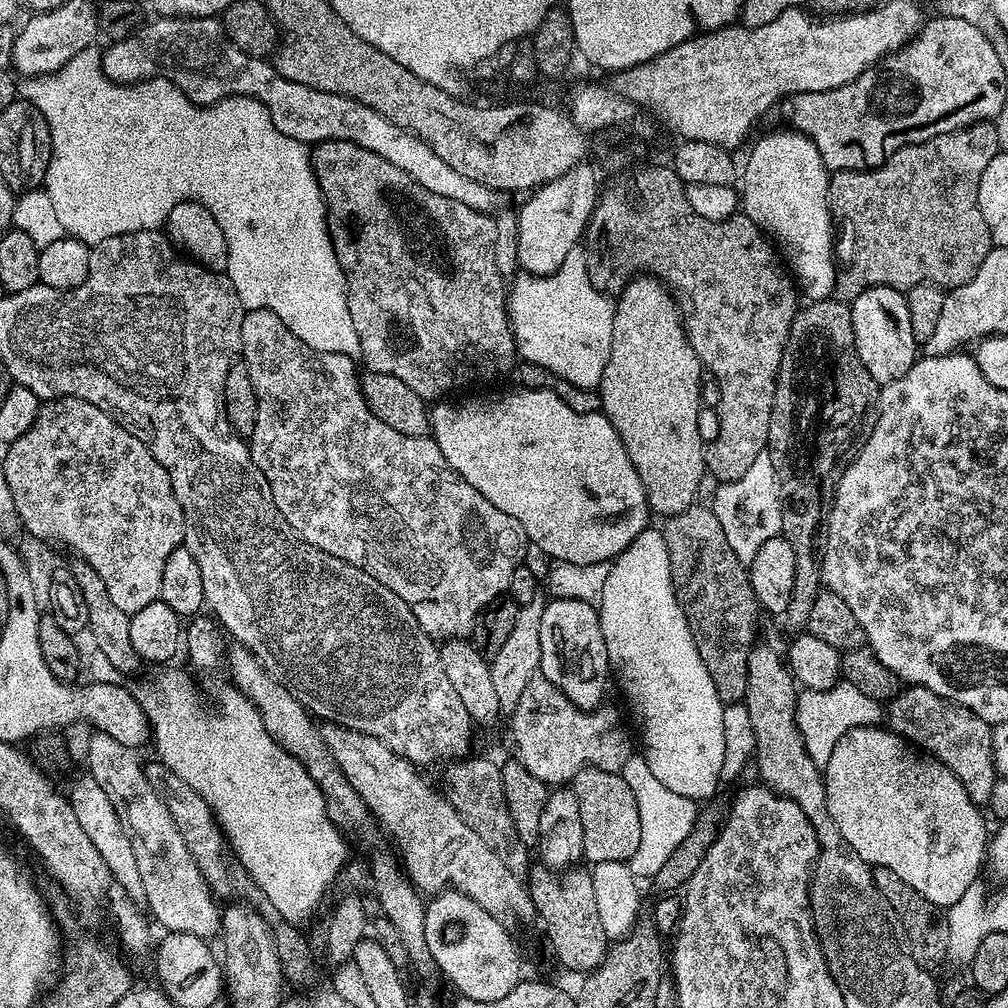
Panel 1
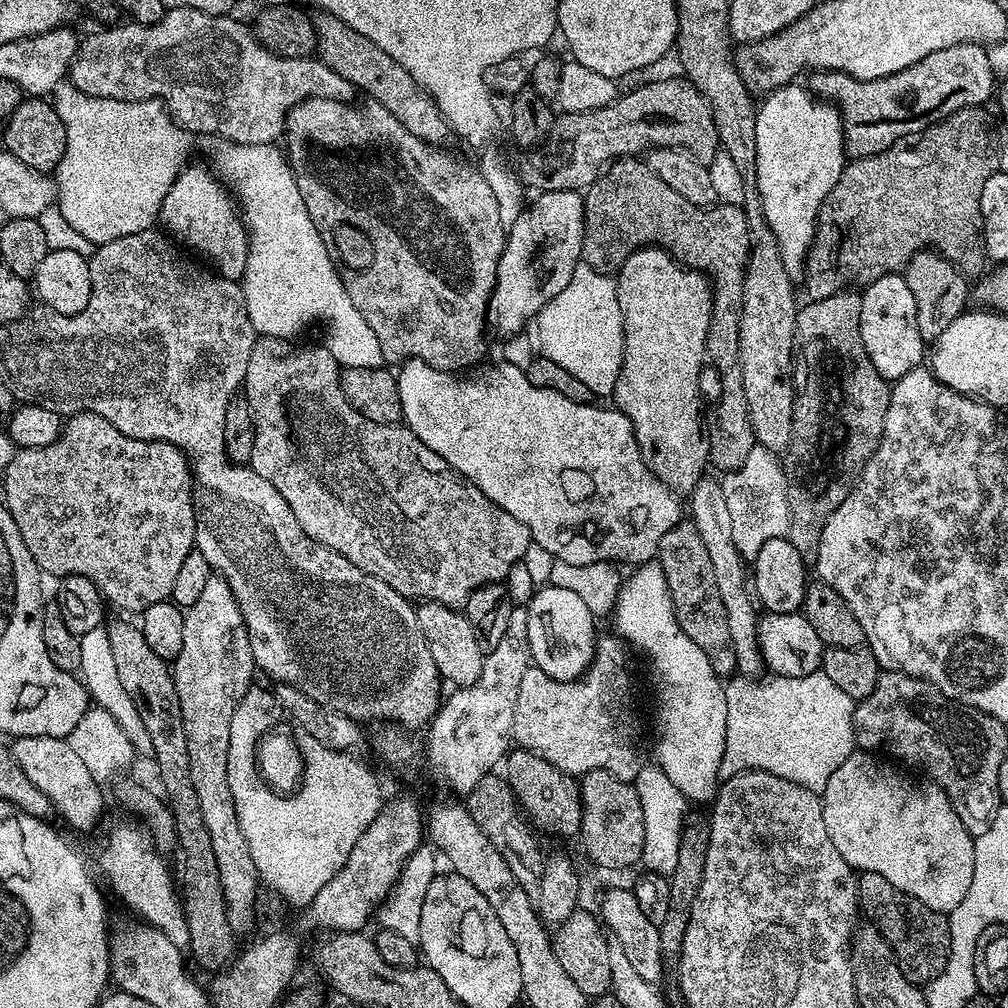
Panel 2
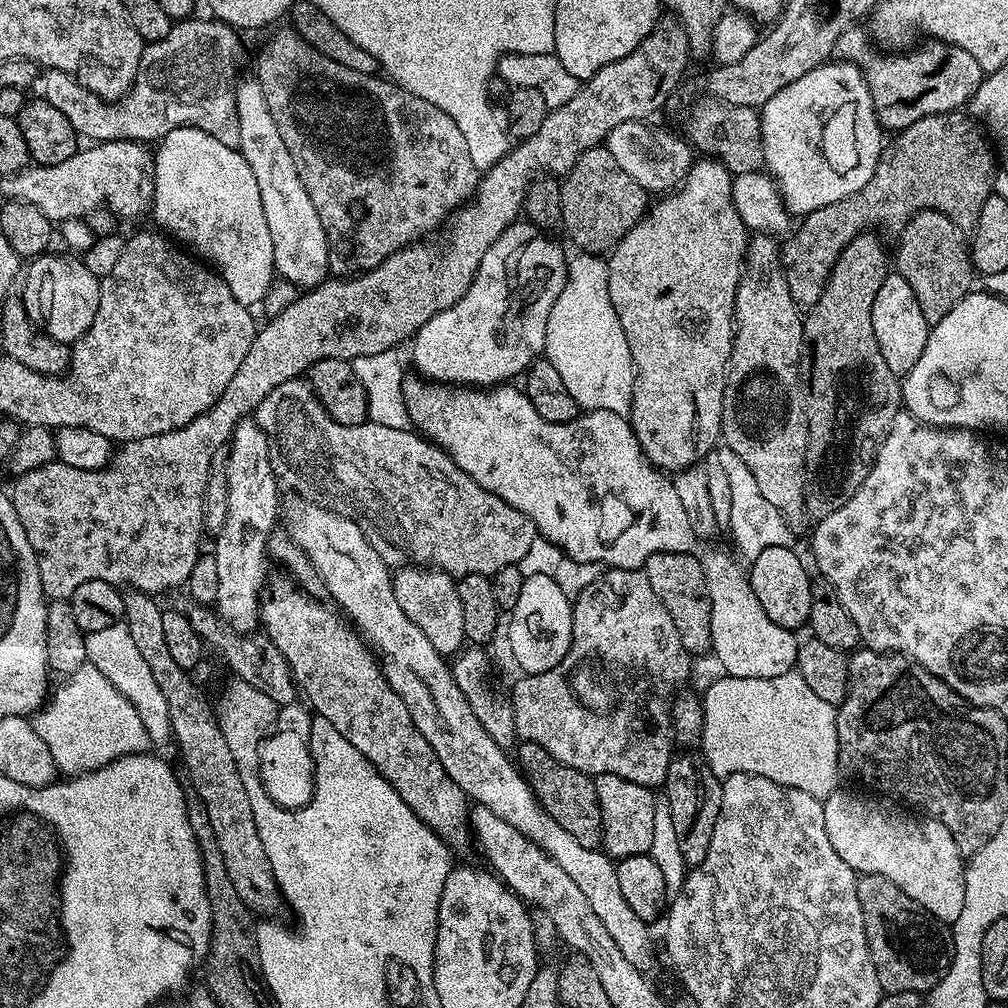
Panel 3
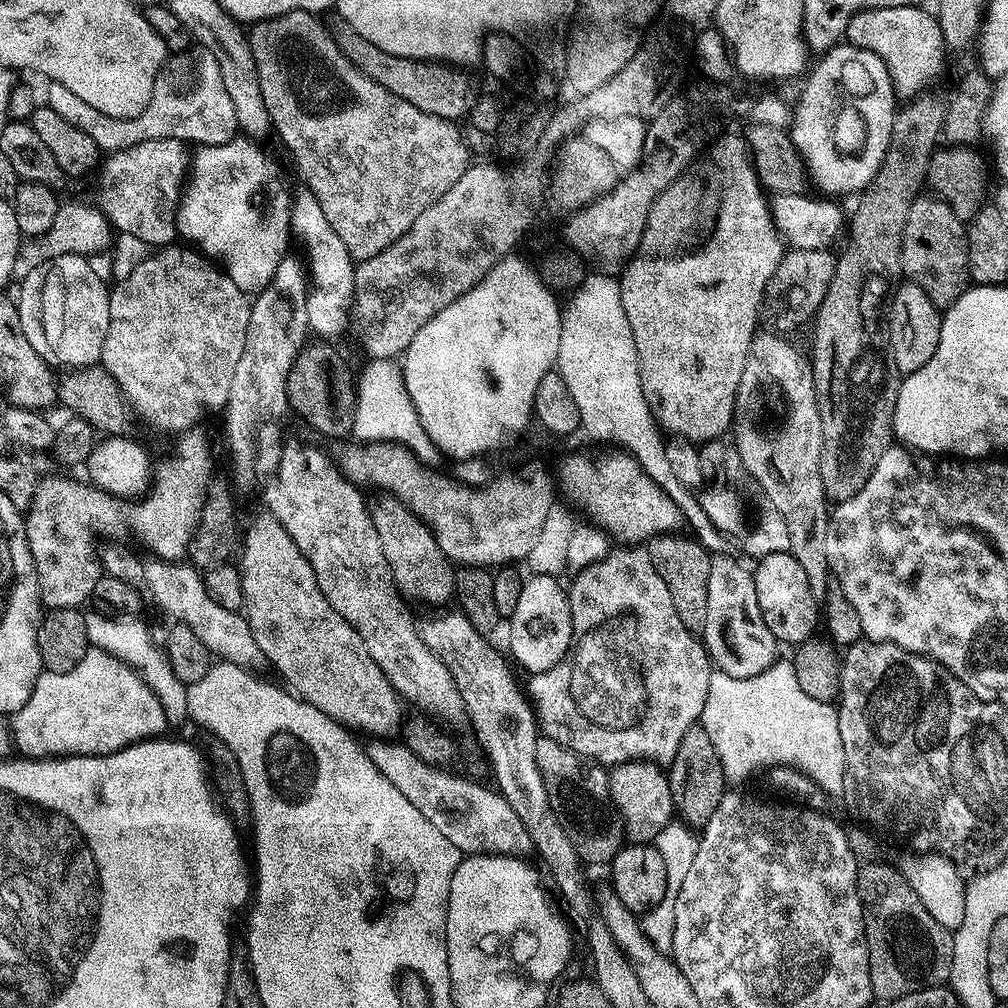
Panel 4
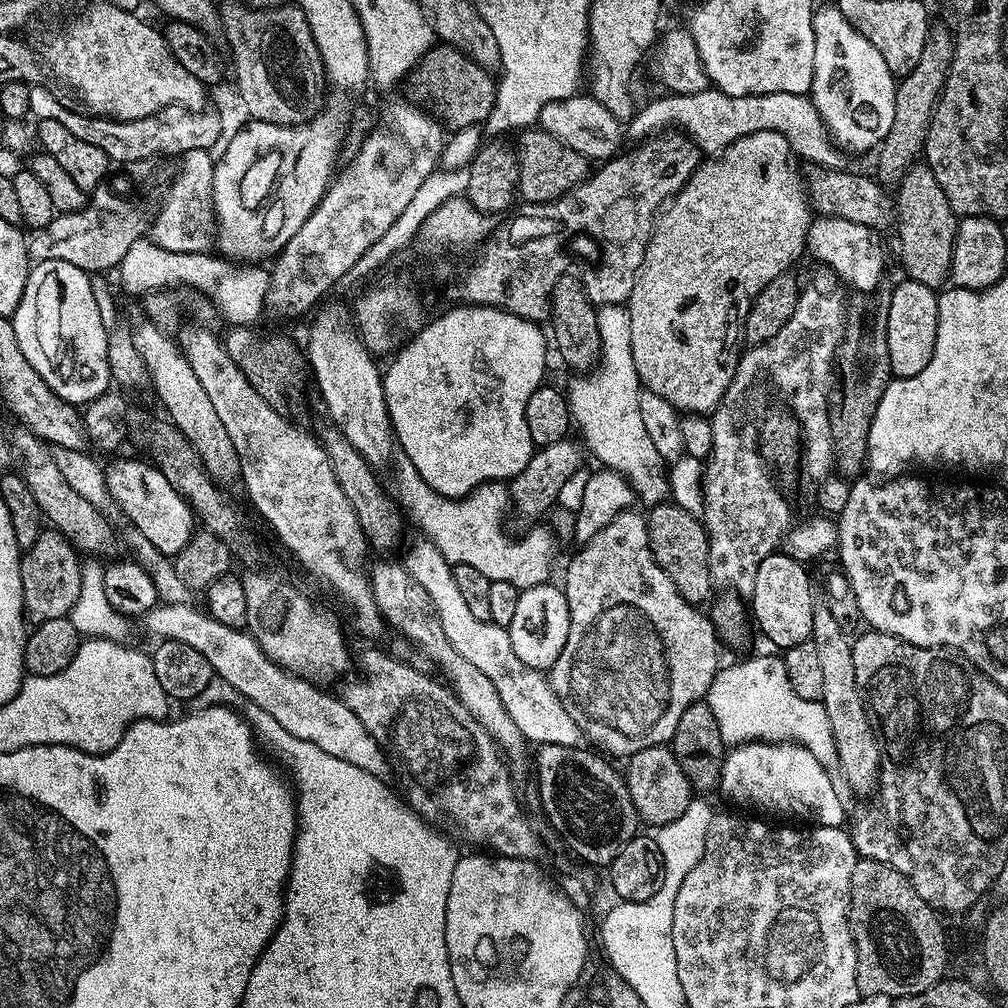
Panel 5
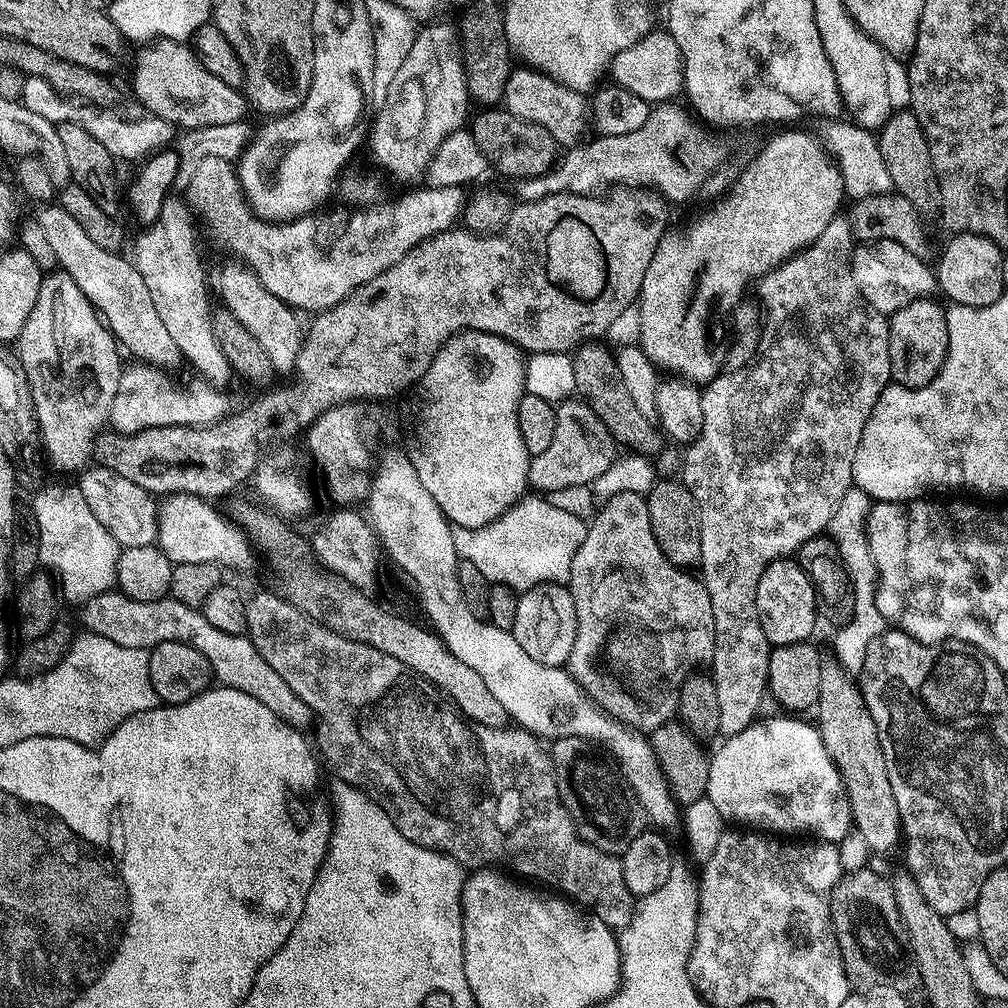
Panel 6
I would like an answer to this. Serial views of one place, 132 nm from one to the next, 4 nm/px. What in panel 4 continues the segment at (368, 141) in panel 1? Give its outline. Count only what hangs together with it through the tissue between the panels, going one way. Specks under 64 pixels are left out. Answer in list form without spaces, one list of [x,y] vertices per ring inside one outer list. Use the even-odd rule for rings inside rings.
[[[203,50],[173,55],[156,79],[154,94],[146,110],[132,120],[115,120],[102,114],[102,110],[94,110],[94,106],[82,102],[82,98],[77,98],[61,84],[49,83],[47,87],[46,106],[54,110],[54,114],[66,118],[70,126],[78,126],[82,134],[94,138],[104,154],[121,152],[151,140],[182,140],[195,146],[224,144],[238,132],[234,105],[230,102],[230,94],[226,94],[226,86],[222,86],[218,62],[214,54]]]

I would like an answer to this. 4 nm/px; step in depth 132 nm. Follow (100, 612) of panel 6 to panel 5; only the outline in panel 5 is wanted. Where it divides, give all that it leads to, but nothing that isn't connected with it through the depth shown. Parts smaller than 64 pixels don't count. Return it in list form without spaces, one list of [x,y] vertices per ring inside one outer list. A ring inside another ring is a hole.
[[[160,602],[144,613],[142,623],[150,635],[156,636],[157,641],[177,640],[186,642],[186,646],[194,646],[194,650],[198,650],[198,654],[210,662],[213,673],[234,686],[237,697],[266,710],[280,726],[294,734],[294,738],[314,742],[318,750],[326,750],[326,754],[334,754],[334,758],[342,758],[342,762],[350,762],[370,774],[378,777],[385,775],[386,752],[381,741],[362,726],[354,712],[344,705],[343,699],[336,697],[335,700],[313,681],[304,680],[281,668],[260,649],[258,642],[247,631],[222,626],[222,622],[209,616],[207,611],[200,609],[199,612],[192,607],[191,603]]]

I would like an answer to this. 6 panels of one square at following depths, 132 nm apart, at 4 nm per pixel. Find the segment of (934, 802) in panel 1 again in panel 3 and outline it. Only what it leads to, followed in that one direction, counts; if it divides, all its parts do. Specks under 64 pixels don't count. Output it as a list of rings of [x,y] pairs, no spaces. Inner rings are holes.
[[[837,790],[823,797],[824,825],[826,834],[830,834],[830,846],[858,874],[869,876],[878,874],[882,878],[890,878],[898,890],[906,893],[918,906],[924,909],[934,920],[945,926],[955,924],[958,914],[962,914],[962,906],[966,902],[964,893],[965,857],[960,847],[954,842],[954,834],[942,826],[942,822],[932,819],[927,814],[913,814],[900,808],[887,808],[880,800],[867,800],[864,796],[855,796],[852,792]]]

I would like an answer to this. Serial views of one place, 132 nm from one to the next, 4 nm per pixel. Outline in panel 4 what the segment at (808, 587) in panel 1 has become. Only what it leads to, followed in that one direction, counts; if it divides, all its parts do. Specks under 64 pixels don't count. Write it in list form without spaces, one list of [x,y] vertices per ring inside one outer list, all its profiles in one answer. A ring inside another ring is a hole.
[[[924,90],[911,97],[908,104],[899,109],[894,118],[894,126],[890,130],[890,146],[886,146],[886,154],[874,174],[872,183],[859,193],[860,201],[856,209],[850,212],[850,223],[846,228],[849,236],[848,249],[835,261],[830,278],[830,286],[826,290],[826,298],[818,306],[814,317],[812,332],[812,373],[810,379],[815,388],[818,414],[821,415],[822,448],[820,477],[824,487],[824,495],[829,501],[839,502],[854,498],[862,486],[866,486],[866,478],[874,470],[878,458],[885,452],[890,441],[892,411],[896,405],[897,377],[887,359],[880,360],[876,352],[864,352],[864,316],[860,313],[860,295],[864,292],[864,275],[873,272],[876,276],[900,276],[902,266],[902,230],[906,226],[906,214],[910,214],[910,206],[921,195],[928,178],[928,167],[932,164],[932,155],[938,150],[936,143],[941,143],[944,130],[943,99],[931,96]]]

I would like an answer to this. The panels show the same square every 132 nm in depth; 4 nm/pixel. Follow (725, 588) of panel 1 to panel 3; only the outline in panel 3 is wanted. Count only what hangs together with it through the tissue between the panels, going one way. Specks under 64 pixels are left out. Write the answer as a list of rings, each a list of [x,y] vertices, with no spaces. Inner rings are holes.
[[[655,552],[644,563],[643,569],[650,586],[654,586],[654,594],[666,606],[670,618],[674,622],[674,630],[678,630],[678,638],[682,646],[693,657],[700,656],[711,649],[710,638],[710,606],[708,601],[708,583],[704,580],[704,571],[689,552]]]

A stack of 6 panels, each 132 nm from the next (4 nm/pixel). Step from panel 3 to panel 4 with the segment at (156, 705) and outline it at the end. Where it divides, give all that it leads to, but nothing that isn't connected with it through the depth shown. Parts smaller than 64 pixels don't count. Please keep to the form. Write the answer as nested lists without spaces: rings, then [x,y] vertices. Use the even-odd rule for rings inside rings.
[[[96,611],[86,614],[86,632],[89,645],[106,650],[131,665],[154,690],[162,704],[169,727],[176,728],[188,720],[186,688],[170,666],[168,655],[156,644],[151,630],[141,617],[113,617]]]

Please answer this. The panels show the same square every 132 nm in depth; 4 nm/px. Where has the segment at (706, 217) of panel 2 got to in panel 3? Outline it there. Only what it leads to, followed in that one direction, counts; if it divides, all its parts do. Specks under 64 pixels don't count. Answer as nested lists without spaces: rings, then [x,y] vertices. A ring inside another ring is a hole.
[[[597,146],[582,153],[576,165],[563,177],[559,190],[560,223],[580,252],[611,253],[616,243],[644,217],[650,207],[650,193],[638,186],[638,182],[634,182],[634,178],[630,178],[618,162],[614,162],[614,154],[610,154],[607,146]]]

